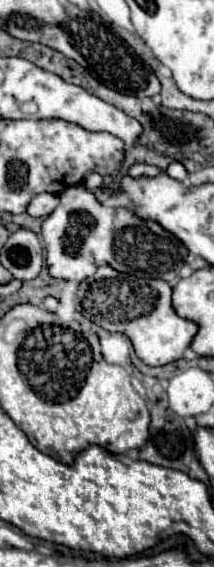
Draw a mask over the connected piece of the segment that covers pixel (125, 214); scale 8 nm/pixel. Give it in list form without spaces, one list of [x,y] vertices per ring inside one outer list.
[[[73,185],[61,193],[61,203],[43,221],[41,235],[47,249],[45,261],[49,275],[69,281],[85,281],[85,277],[91,277],[101,265],[135,277],[173,281],[179,277],[189,253],[177,237],[157,223],[143,221],[129,209],[103,207],[95,195],[81,185]]]

